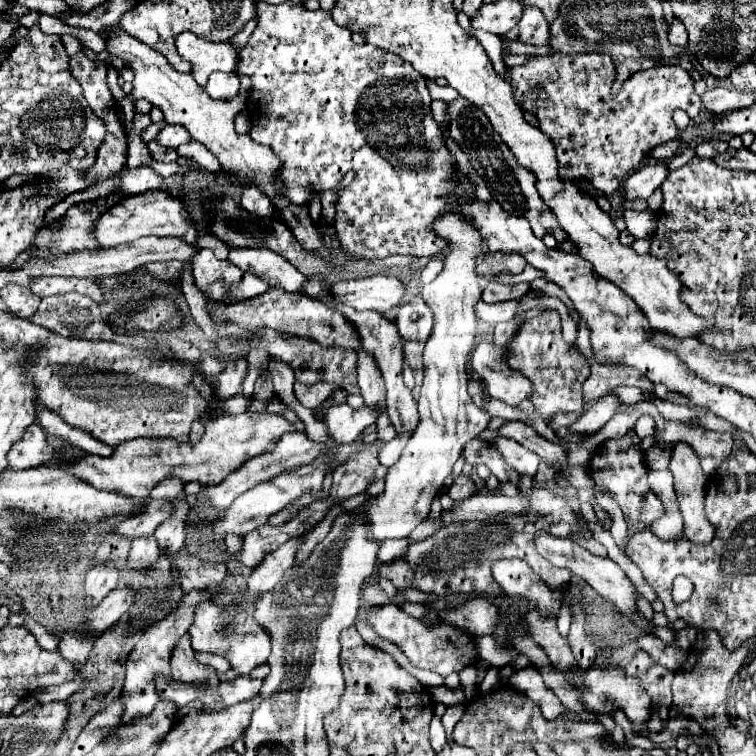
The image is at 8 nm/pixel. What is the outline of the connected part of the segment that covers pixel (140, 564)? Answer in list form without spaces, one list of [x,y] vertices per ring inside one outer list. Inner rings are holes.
[[[153,536],[135,538],[131,542],[131,550],[129,550],[129,556],[127,556],[127,568],[131,568],[131,570],[153,568],[157,564],[159,556],[161,556],[161,550],[159,550]]]

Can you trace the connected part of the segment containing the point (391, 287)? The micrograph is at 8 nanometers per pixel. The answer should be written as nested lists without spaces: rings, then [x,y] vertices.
[[[369,276],[363,280],[337,282],[333,292],[355,310],[375,310],[383,314],[403,300],[405,284],[395,276]]]

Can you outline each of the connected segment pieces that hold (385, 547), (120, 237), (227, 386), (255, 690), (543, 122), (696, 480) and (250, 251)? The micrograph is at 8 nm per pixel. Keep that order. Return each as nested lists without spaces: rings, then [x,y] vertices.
[[[403,538],[403,540],[385,540],[385,542],[381,542],[381,546],[379,546],[377,560],[383,562],[383,564],[391,564],[391,562],[395,562],[395,560],[401,560],[401,558],[405,558],[409,544],[411,544],[411,542],[409,542],[407,538]]]
[[[145,190],[141,194],[125,196],[119,200],[119,204],[107,208],[107,212],[103,212],[103,216],[97,220],[95,236],[101,248],[111,248],[123,242],[133,242],[141,236],[183,236],[189,240],[189,244],[195,244],[199,232],[179,200],[161,190]]]
[[[239,358],[239,360],[229,360],[223,368],[223,372],[219,374],[217,380],[217,396],[219,398],[231,398],[239,392],[243,392],[243,380],[247,374],[247,360]]]
[[[237,676],[229,682],[219,682],[219,688],[217,692],[223,696],[223,704],[229,706],[229,704],[237,704],[237,702],[245,702],[253,696],[259,694],[259,688],[261,688],[261,680],[253,680],[249,676]]]
[[[607,54],[529,56],[525,64],[509,68],[505,78],[513,88],[515,104],[535,114],[539,130],[555,144],[559,176],[563,180],[587,176],[601,194],[613,194],[621,178],[641,164],[641,158],[645,160],[657,144],[677,136],[673,110],[685,110],[689,118],[701,110],[701,100],[693,90],[695,82],[681,66],[635,72],[617,94],[611,94],[615,64]]]
[[[679,444],[673,452],[673,456],[671,456],[669,470],[673,472],[675,492],[677,492],[677,498],[679,498],[679,508],[681,508],[681,514],[685,518],[685,536],[695,544],[709,544],[715,536],[715,526],[705,518],[705,510],[703,510],[703,502],[705,502],[703,496],[705,496],[709,478],[701,470],[699,458],[695,456],[695,452],[687,444]]]
[[[231,248],[229,260],[245,272],[255,274],[269,286],[281,286],[287,292],[299,292],[307,280],[295,266],[269,248]]]

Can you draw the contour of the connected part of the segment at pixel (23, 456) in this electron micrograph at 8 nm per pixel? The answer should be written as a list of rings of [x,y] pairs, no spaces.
[[[31,424],[25,428],[23,438],[9,450],[9,466],[13,470],[29,470],[43,464],[49,464],[55,452],[45,438],[45,432]]]

